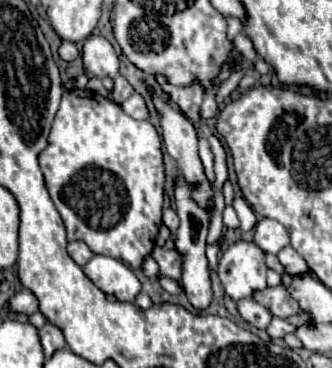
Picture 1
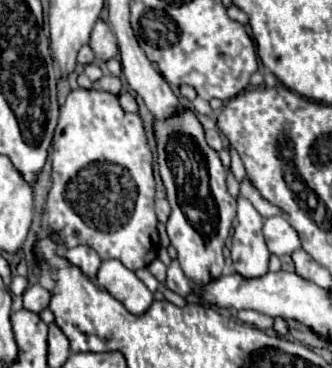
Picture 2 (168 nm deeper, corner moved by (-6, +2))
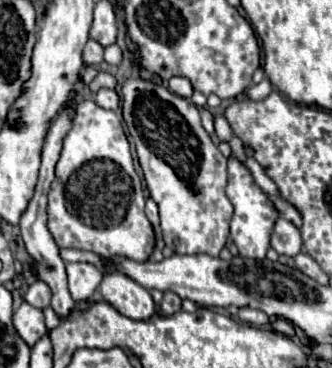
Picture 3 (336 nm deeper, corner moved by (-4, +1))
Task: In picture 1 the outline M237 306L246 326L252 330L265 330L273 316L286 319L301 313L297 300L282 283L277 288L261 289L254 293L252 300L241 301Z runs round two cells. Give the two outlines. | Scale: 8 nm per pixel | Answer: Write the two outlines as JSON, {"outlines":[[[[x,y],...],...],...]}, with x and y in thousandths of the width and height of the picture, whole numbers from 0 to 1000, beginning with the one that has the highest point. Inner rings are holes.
{"outlines":[[[[840,772],[834,783],[801,780],[765,796],[762,818],[777,818],[789,834],[807,837],[816,856],[861,867],[864,861],[907,851],[907,837],[873,802],[858,774]]],[[[738,815],[714,823],[714,832],[741,886],[759,891],[759,897],[798,897],[822,864],[813,842],[789,834],[789,826],[780,826],[777,818]]]]}

